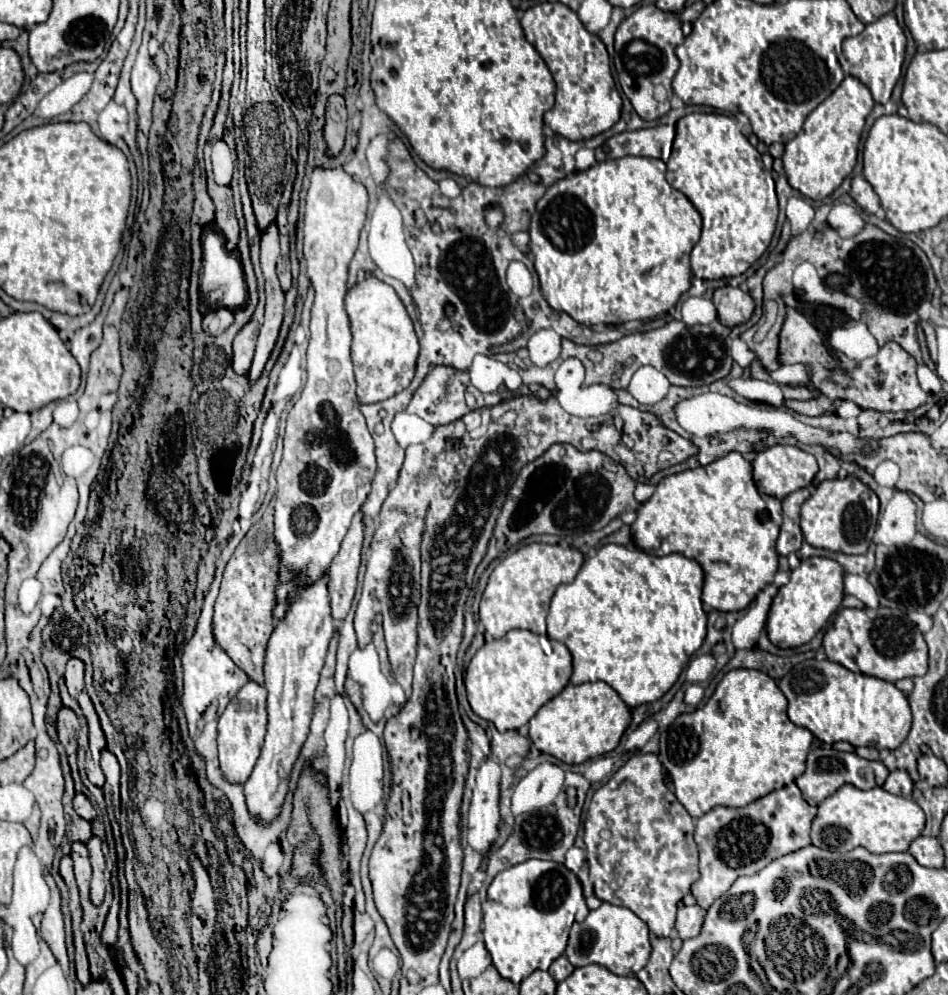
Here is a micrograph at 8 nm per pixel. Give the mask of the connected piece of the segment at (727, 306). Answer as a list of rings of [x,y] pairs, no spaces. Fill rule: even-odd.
[[[733,286],[717,288],[713,294],[713,304],[717,308],[719,322],[723,322],[723,326],[729,328],[747,322],[755,308],[749,292],[743,292],[741,288],[733,288]]]

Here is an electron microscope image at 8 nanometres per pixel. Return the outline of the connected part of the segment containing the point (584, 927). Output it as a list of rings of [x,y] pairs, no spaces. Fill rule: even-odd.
[[[603,902],[597,910],[591,910],[583,922],[575,922],[569,934],[565,956],[573,966],[599,964],[617,976],[637,974],[649,960],[651,942],[647,924],[625,906],[613,906]]]

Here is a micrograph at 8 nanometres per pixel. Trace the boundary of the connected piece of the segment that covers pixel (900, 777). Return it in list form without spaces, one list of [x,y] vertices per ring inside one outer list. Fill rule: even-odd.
[[[893,770],[887,778],[887,782],[883,784],[883,788],[891,794],[903,796],[903,798],[911,798],[913,792],[913,780],[909,778],[909,774],[905,770]]]

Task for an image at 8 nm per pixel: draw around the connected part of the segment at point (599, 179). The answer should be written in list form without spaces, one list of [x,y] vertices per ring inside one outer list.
[[[623,156],[623,158],[617,158],[617,160],[597,162],[595,166],[591,166],[585,172],[573,172],[567,178],[563,178],[563,180],[555,182],[553,186],[547,188],[543,198],[539,198],[539,202],[537,202],[537,210],[531,216],[529,250],[531,250],[533,258],[535,258],[535,268],[537,268],[537,274],[539,274],[541,292],[543,292],[545,300],[549,302],[549,306],[553,310],[567,312],[573,320],[577,320],[581,324],[587,324],[587,326],[619,324],[619,322],[629,322],[629,320],[651,320],[657,314],[669,312],[677,304],[681,294],[691,288],[689,254],[691,254],[693,246],[697,244],[697,240],[701,236],[701,216],[695,210],[695,206],[687,200],[687,196],[683,196],[679,190],[675,190],[665,180],[665,172],[667,172],[667,166],[665,166],[663,160],[639,158],[639,156]]]

